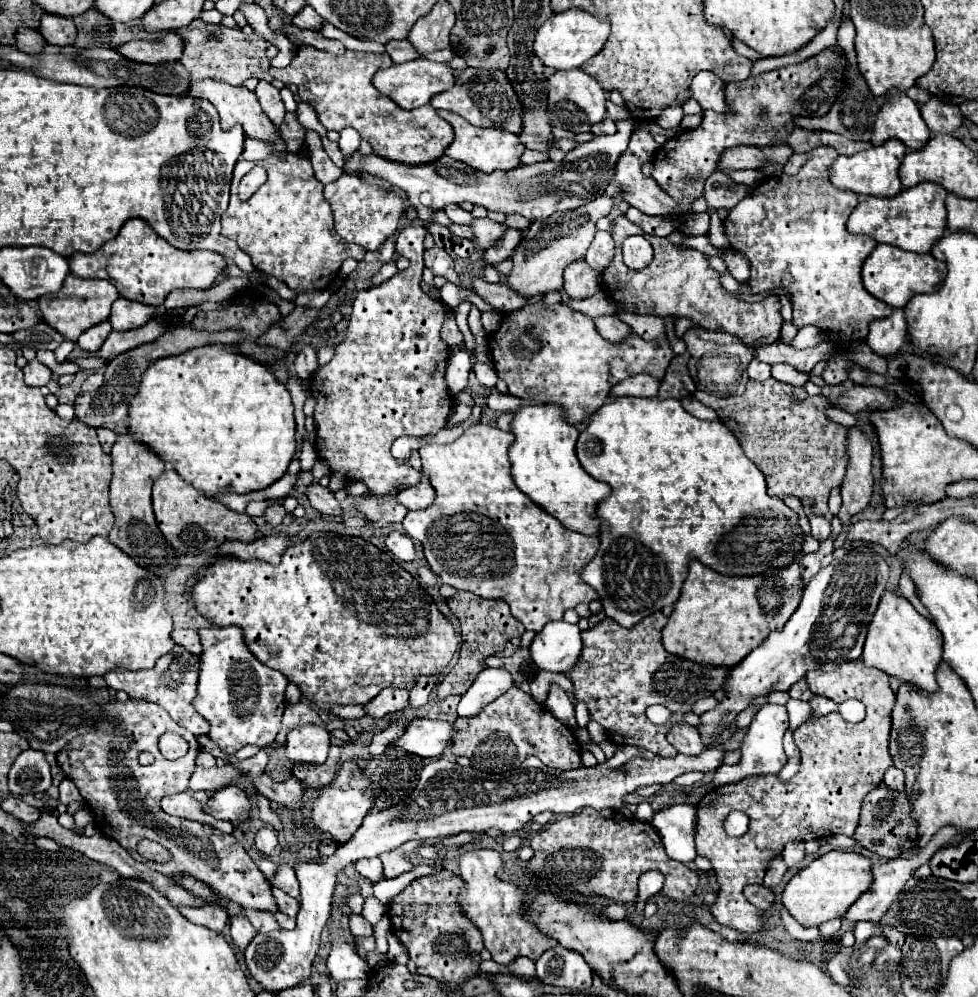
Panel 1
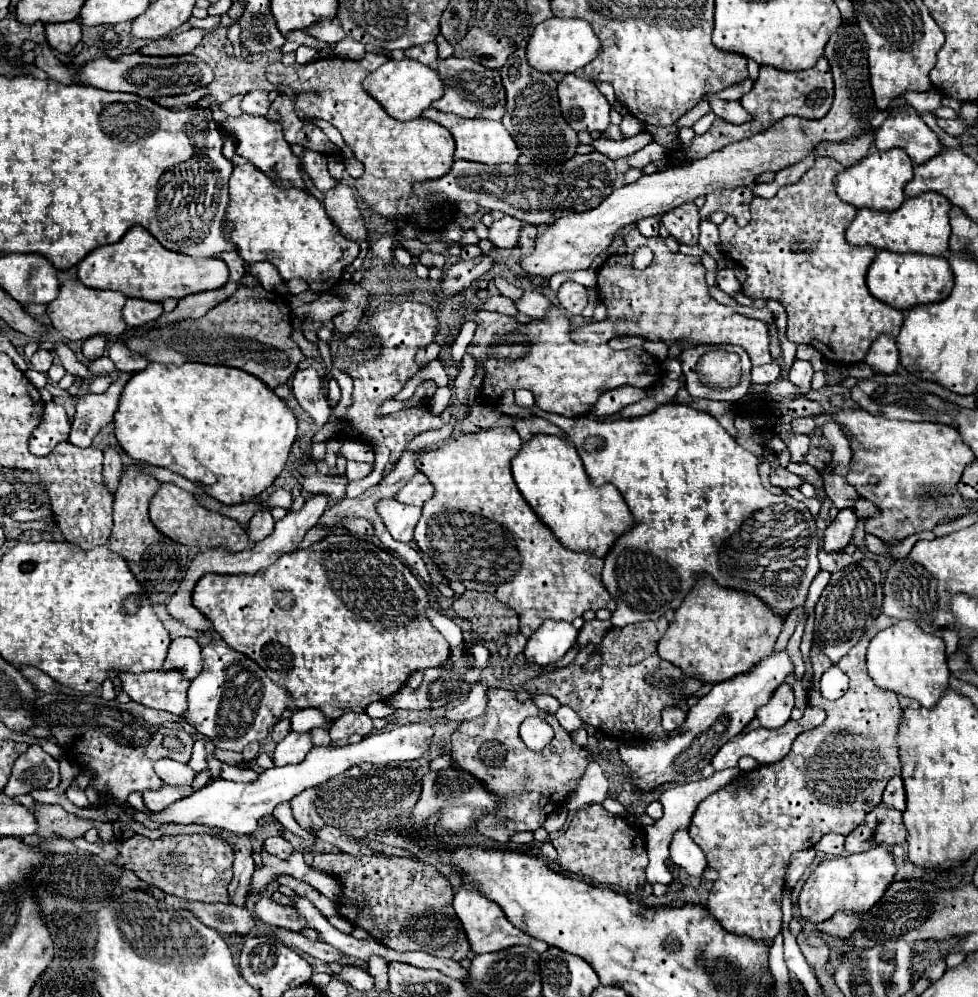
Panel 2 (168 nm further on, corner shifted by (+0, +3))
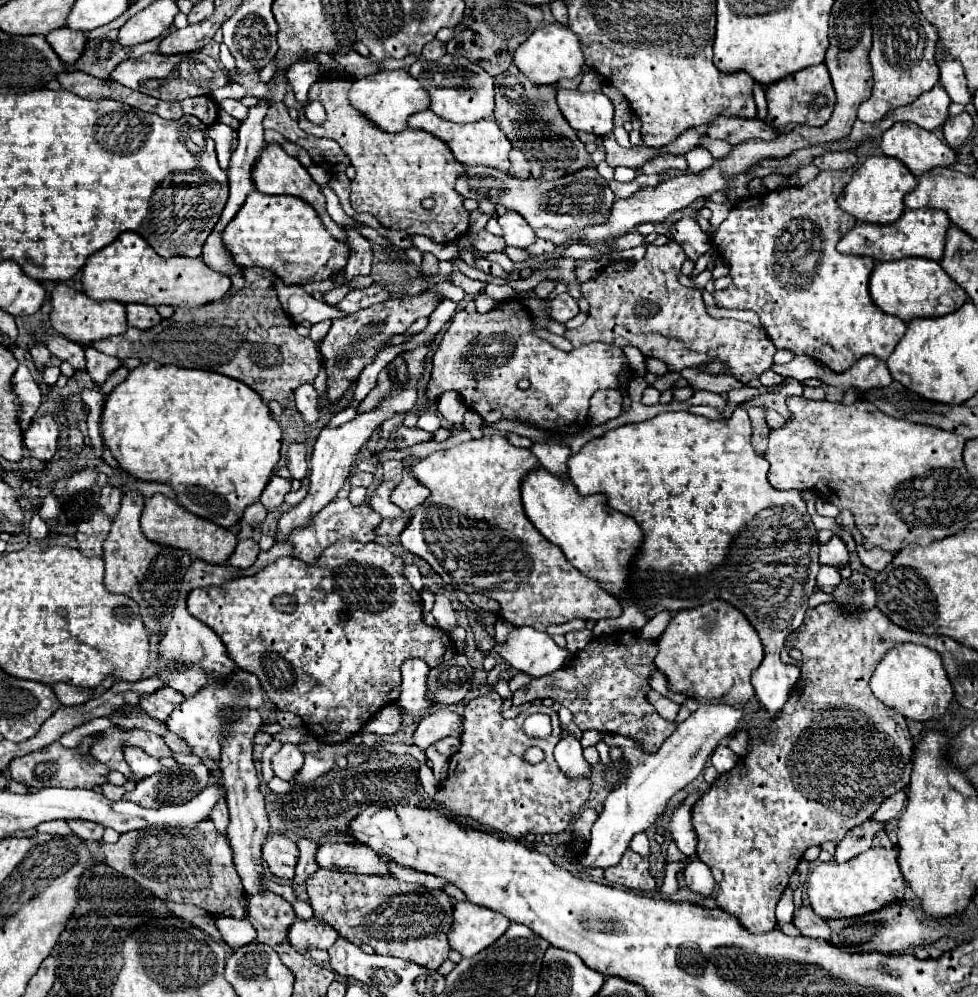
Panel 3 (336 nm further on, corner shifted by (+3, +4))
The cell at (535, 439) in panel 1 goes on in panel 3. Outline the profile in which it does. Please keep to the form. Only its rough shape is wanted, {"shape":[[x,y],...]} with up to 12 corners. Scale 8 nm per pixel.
{"shape":[[541,465],[525,475],[529,521],[615,597],[643,541],[603,493]]}

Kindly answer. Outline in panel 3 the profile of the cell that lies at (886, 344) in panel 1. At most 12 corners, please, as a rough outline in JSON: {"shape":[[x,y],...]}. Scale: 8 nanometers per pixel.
{"shape":[[861,357],[845,373],[827,373],[825,383],[845,391],[887,387],[885,361]]}

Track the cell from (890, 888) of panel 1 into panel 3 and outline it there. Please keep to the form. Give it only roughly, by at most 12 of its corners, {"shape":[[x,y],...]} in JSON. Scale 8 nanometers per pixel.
{"shape":[[797,909],[793,923],[805,937],[831,939],[827,921],[811,911]]}

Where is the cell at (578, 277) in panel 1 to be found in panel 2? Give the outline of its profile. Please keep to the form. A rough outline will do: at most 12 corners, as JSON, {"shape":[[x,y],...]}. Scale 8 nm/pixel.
{"shape":[[564,282],[556,294],[568,316],[578,316],[588,304],[586,288]]}

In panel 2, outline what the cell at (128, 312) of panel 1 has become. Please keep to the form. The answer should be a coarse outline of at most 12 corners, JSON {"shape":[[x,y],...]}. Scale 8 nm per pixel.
{"shape":[[128,298],[122,316],[128,328],[154,324],[162,304]]}

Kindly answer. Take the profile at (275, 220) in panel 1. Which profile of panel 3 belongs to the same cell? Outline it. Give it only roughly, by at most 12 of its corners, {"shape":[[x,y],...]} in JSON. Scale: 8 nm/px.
{"shape":[[251,191],[223,231],[239,267],[335,277],[347,243],[299,197]]}

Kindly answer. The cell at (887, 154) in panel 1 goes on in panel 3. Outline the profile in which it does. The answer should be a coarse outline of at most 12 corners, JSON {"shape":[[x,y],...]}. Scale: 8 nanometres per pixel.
{"shape":[[873,155],[837,203],[857,221],[893,223],[915,189],[899,159]]}

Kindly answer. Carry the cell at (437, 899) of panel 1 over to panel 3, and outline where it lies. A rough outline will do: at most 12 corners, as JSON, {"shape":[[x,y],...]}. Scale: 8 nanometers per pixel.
{"shape":[[321,867],[315,917],[427,969],[449,959],[441,889]]}

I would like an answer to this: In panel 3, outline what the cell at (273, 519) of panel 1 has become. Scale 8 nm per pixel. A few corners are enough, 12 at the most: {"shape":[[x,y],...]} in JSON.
{"shape":[[251,537],[237,543],[229,563],[247,569],[255,563],[259,543]]}

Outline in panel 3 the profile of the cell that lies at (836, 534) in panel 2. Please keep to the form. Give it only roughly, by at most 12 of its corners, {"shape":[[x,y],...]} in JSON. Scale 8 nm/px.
{"shape":[[841,537],[821,543],[819,563],[845,567],[849,561]]}

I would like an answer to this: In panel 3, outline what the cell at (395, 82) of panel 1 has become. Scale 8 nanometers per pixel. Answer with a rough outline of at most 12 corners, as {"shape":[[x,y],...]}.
{"shape":[[405,69],[355,79],[349,101],[397,133],[429,109],[429,93]]}

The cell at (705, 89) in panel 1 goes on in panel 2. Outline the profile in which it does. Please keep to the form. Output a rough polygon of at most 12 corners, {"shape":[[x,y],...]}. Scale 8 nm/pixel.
{"shape":[[714,92],[710,100],[716,118],[730,124],[744,124],[752,116],[740,102],[724,102]]}

